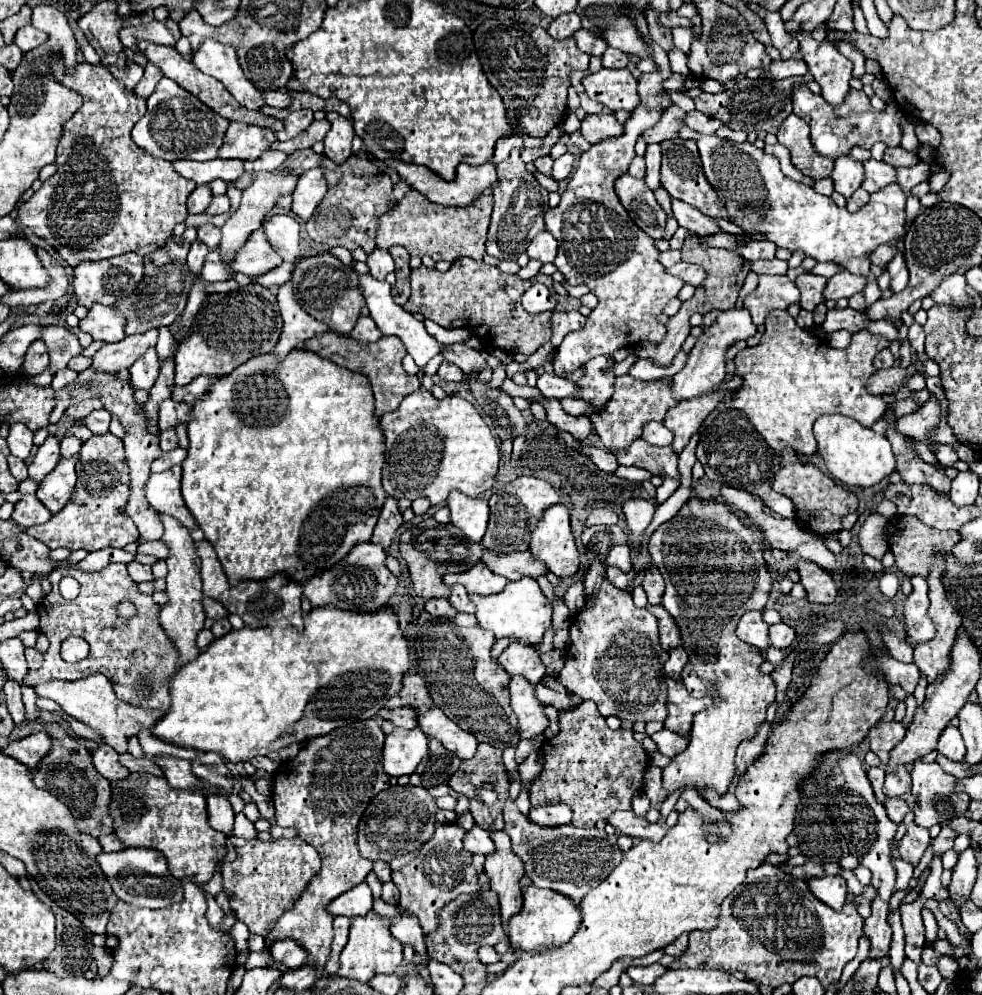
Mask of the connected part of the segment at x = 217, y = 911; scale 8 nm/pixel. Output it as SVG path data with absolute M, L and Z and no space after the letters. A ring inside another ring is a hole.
M208 896L208 910L210 910L210 924L212 924L212 926L220 924L220 922L222 922L224 912L222 912L222 908L216 904L214 896Z

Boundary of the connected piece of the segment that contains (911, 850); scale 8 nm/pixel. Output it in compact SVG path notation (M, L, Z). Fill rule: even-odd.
M908 792L908 794L904 794L904 800L910 804L910 814L904 818L904 824L906 824L908 832L902 838L902 842L900 842L900 856L916 866L920 862L924 850L930 846L932 838L926 828L920 828L920 826L914 824L914 814L912 814L912 810L916 806L914 804L914 796Z

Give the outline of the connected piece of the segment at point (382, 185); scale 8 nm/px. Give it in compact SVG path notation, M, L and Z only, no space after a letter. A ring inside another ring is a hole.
M364 154L350 156L342 166L324 158L320 168L324 170L324 178L328 182L328 194L322 198L320 206L316 206L316 214L312 214L312 218L306 222L306 232L314 242L328 244L330 248L362 248L366 254L370 254L376 248L378 218L386 214L386 210L392 210L390 202L396 202L392 196L394 184L390 176Z

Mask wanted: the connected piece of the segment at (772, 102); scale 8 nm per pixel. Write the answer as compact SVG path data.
M796 76L784 78L784 80L768 80L768 78L758 78L758 80L740 80L732 90L720 92L720 94L706 94L702 92L694 104L698 112L704 112L712 118L722 120L730 130L744 130L744 132L776 132L780 124L792 114L792 86L798 82Z

